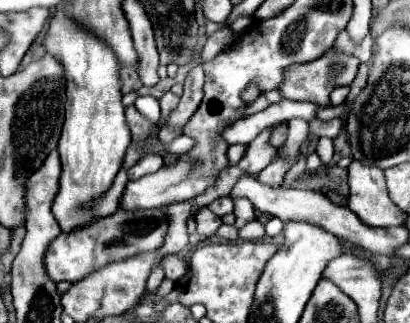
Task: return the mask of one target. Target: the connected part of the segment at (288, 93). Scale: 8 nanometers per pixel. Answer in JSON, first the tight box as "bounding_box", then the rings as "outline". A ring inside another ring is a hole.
{"bounding_box":[280,51,360,107],"outline":[[[328,51],[324,57],[308,63],[308,65],[298,65],[296,69],[290,69],[284,83],[280,85],[280,91],[286,99],[292,99],[292,101],[309,101],[322,107],[330,107],[332,89],[336,85],[350,85],[358,73],[358,65],[360,65],[358,59],[354,59],[350,55],[334,55],[332,51]],[[334,67],[342,67],[342,71],[336,77],[332,77]]]}

